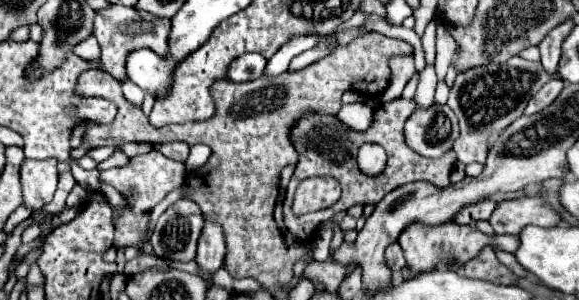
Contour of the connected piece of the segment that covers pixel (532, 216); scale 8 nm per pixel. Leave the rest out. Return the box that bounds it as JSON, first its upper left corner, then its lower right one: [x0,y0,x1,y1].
[489,197,561,235]

